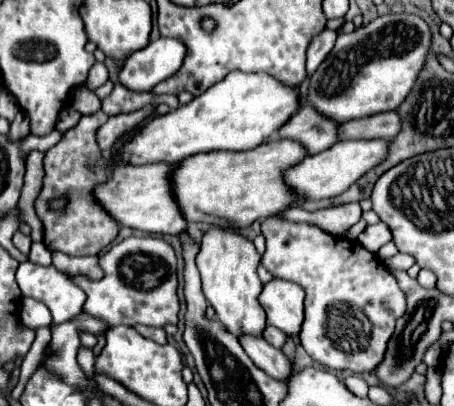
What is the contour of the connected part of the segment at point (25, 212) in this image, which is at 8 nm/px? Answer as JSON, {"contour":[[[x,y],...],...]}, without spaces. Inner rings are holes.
{"contour":[[[37,150],[30,152],[27,156],[25,161],[24,185],[18,201],[21,219],[31,227],[30,236],[33,242],[43,241],[43,225],[35,212],[34,200],[36,200],[42,188],[44,156],[44,153]]]}

